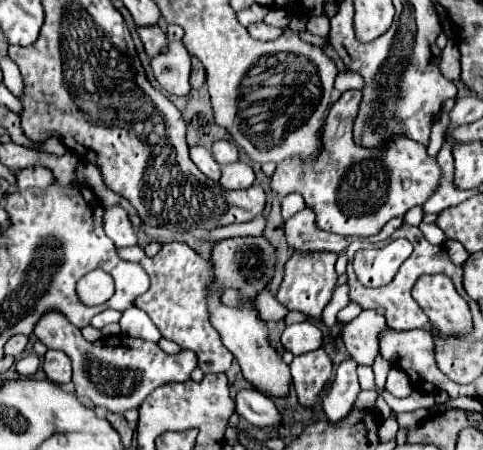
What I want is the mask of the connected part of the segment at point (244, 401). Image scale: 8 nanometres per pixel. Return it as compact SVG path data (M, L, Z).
M241 388L235 396L235 408L239 416L259 428L269 428L281 422L281 414L275 404L255 388Z

